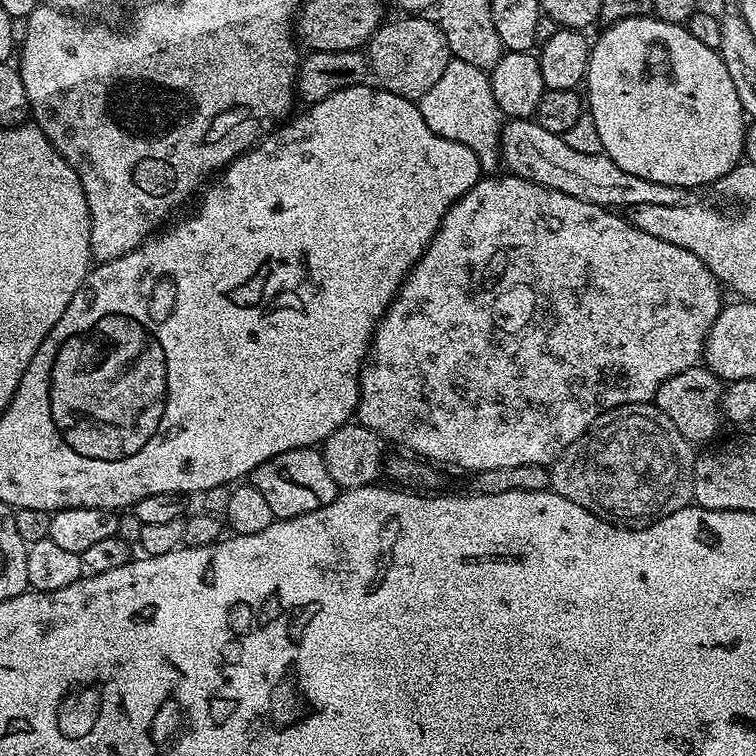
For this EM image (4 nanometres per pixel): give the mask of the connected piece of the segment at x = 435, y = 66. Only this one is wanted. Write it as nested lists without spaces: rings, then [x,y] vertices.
[[[408,14],[392,22],[385,21],[366,45],[369,69],[379,87],[413,102],[419,101],[434,86],[452,59],[445,32],[431,17]]]

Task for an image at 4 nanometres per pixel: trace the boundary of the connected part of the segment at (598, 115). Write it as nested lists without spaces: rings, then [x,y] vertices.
[[[652,14],[646,16],[627,16],[625,20],[619,20],[617,24],[609,24],[603,30],[605,32],[602,33],[597,40],[594,40],[594,43],[591,45],[588,54],[588,74],[586,77],[586,89],[588,88],[588,96],[586,92],[586,108],[587,111],[591,112],[592,117],[594,118],[594,123],[598,125],[598,138],[602,138],[602,146],[604,147],[603,155],[609,156],[614,162],[618,162],[618,166],[622,166],[622,170],[627,170],[629,174],[638,174],[638,178],[646,178],[650,182],[666,182],[666,186],[678,186],[679,188],[686,188],[689,190],[700,188],[703,184],[708,184],[708,186],[715,185],[717,180],[723,178],[730,169],[735,168],[737,164],[741,163],[744,154],[744,129],[746,127],[746,115],[742,106],[739,104],[737,91],[734,88],[734,82],[730,80],[726,66],[723,64],[723,60],[717,49],[705,46],[703,42],[698,42],[698,38],[694,38],[694,34],[690,34],[685,25],[667,24],[665,20],[658,20],[655,15]]]

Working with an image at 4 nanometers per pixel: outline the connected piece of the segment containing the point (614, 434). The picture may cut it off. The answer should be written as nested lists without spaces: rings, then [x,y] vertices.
[[[655,403],[623,404],[620,408],[611,408],[609,412],[603,412],[577,440],[570,442],[570,446],[566,446],[566,450],[562,450],[558,459],[552,461],[550,465],[550,488],[562,498],[570,498],[570,502],[582,506],[582,510],[590,510],[590,514],[594,514],[606,522],[619,524],[621,528],[648,528],[654,522],[674,514],[674,510],[682,510],[693,503],[692,491],[694,490],[694,462],[696,457],[697,453],[694,451],[692,441],[682,438],[682,434],[678,434],[678,426],[674,426],[674,422],[670,422],[670,418],[666,418],[666,414],[659,412]]]

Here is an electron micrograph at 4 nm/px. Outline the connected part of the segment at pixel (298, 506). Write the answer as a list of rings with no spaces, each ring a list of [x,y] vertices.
[[[316,446],[286,450],[286,454],[262,462],[262,466],[250,473],[250,483],[262,498],[266,498],[273,517],[278,520],[298,518],[310,514],[310,510],[322,510],[322,506],[330,506],[338,495],[334,478],[330,478],[330,470],[326,470],[324,453]]]

